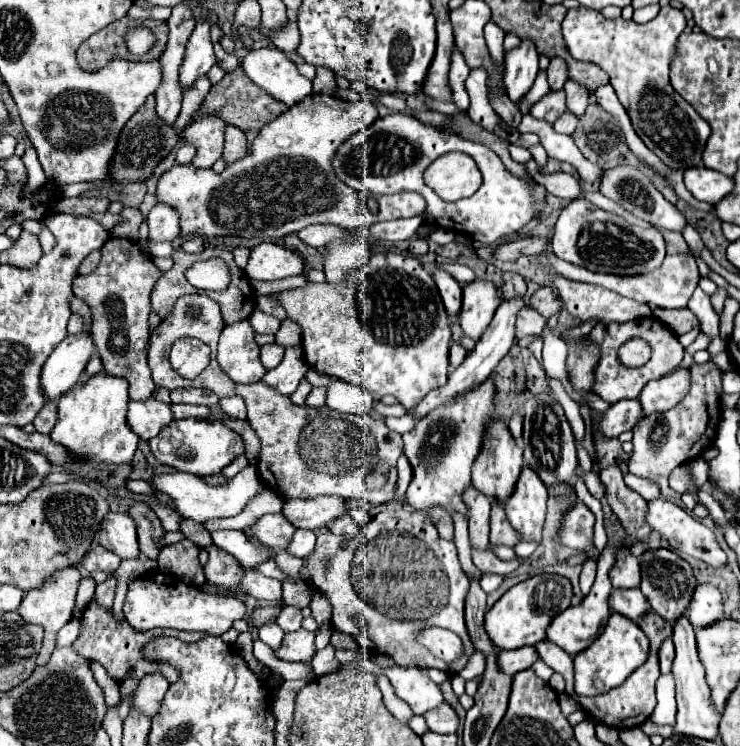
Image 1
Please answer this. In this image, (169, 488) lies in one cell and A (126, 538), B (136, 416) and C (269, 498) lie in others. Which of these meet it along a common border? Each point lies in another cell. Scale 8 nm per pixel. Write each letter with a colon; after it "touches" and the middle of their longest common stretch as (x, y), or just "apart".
A: apart
B: apart
C: touches (238, 513)

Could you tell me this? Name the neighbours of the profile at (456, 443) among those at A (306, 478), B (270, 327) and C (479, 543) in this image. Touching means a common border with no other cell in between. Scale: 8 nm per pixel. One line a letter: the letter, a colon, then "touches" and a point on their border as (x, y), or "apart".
A: touches (402, 444)
B: apart
C: touches (466, 503)

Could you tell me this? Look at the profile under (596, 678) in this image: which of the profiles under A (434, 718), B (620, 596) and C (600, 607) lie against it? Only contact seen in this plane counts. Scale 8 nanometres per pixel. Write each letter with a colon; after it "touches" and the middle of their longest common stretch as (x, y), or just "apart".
A: apart
B: touches (625, 616)
C: touches (596, 637)

